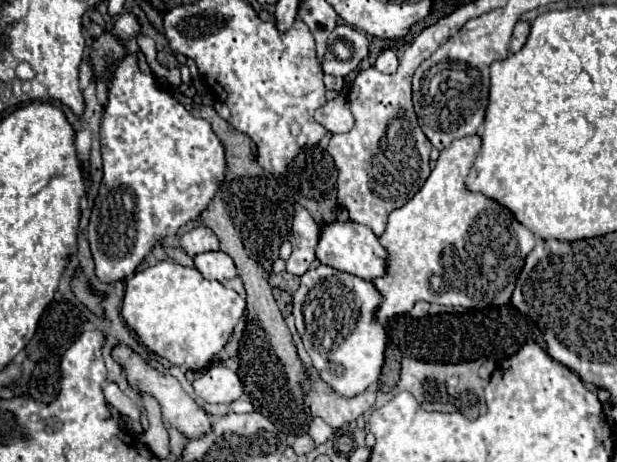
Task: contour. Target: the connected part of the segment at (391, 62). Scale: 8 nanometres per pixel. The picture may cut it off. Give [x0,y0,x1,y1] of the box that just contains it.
[374,50,398,74]

